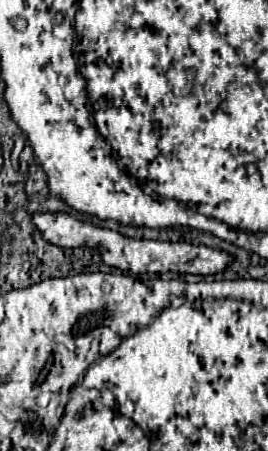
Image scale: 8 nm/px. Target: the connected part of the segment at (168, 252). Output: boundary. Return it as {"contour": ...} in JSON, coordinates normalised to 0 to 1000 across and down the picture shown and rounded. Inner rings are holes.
{"contour":[[[138,472],[123,477],[123,499],[153,512],[168,534],[220,543],[220,548],[347,548],[384,570],[384,583],[407,592],[437,592],[451,601],[481,601],[496,610],[534,605],[728,605],[728,610],[795,610],[832,601],[862,583],[862,565],[780,552],[765,543],[713,543],[713,539],[631,539],[631,534],[541,534],[541,530],[481,530],[437,512],[377,508],[340,494],[310,494],[250,472]]]}

